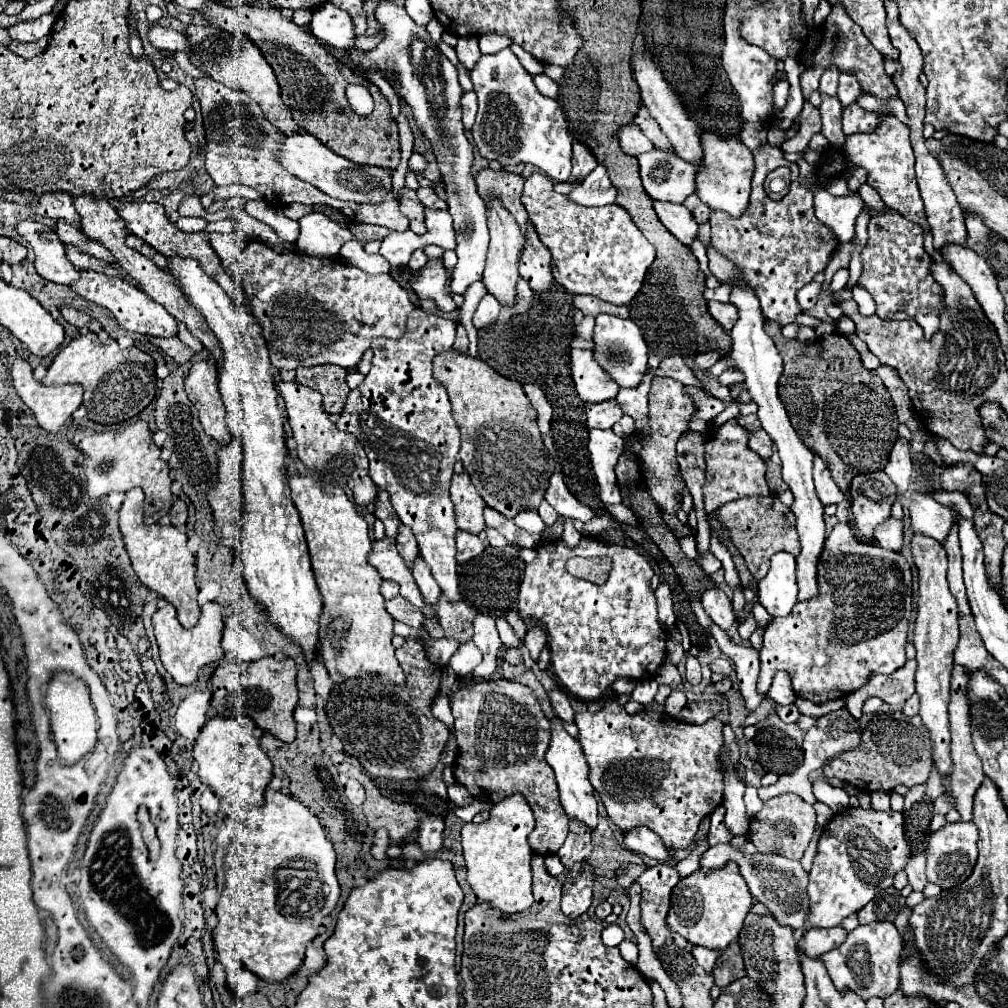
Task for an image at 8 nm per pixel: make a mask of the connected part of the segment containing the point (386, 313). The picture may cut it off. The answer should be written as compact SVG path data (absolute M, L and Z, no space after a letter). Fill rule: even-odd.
M249 241L247 247L243 249L243 253L237 257L237 261L229 267L231 271L231 277L245 289L247 293L247 299L249 299L249 311L255 315L257 323L263 327L263 339L265 339L265 345L269 349L269 359L271 359L271 365L275 369L297 369L297 367L313 367L313 365L339 365L343 369L355 369L361 355L369 349L369 341L371 337L389 337L389 339L399 339L403 333L405 333L405 321L407 321L407 313L411 313L415 309L415 305L411 303L407 291L397 283L393 281L391 275L369 275L357 267L351 267L351 265L341 265L333 259L319 259L319 257L311 257L311 255L305 255L305 253L277 253L273 251L271 247L267 247L265 243L261 241Z

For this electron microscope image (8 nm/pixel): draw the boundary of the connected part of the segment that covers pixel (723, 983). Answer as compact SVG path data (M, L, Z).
M731 943L725 951L719 953L717 957L717 963L711 971L713 979L715 979L715 985L725 989L729 983L733 983L735 979L741 979L745 977L745 963L743 963L743 955L741 955L741 947L739 943Z

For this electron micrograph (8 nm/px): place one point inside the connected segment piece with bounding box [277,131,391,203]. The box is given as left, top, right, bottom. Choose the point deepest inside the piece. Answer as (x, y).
(306, 157)

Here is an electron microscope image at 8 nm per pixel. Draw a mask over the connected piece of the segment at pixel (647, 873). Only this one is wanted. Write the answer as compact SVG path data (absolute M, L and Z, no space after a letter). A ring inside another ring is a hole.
M655 865L645 869L637 883L641 885L641 921L647 933L653 939L653 949L659 951L665 943L671 943L673 937L667 927L667 911L669 911L669 899L671 889L679 881L679 873L671 865Z

